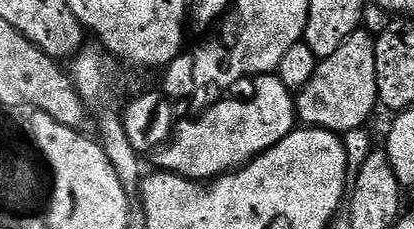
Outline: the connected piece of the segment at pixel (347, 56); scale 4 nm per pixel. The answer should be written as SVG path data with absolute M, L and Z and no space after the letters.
M361 27L336 53L322 58L306 78L303 94L295 97L295 111L304 126L324 129L330 133L348 135L359 129L380 108L377 95L377 51L375 37Z

